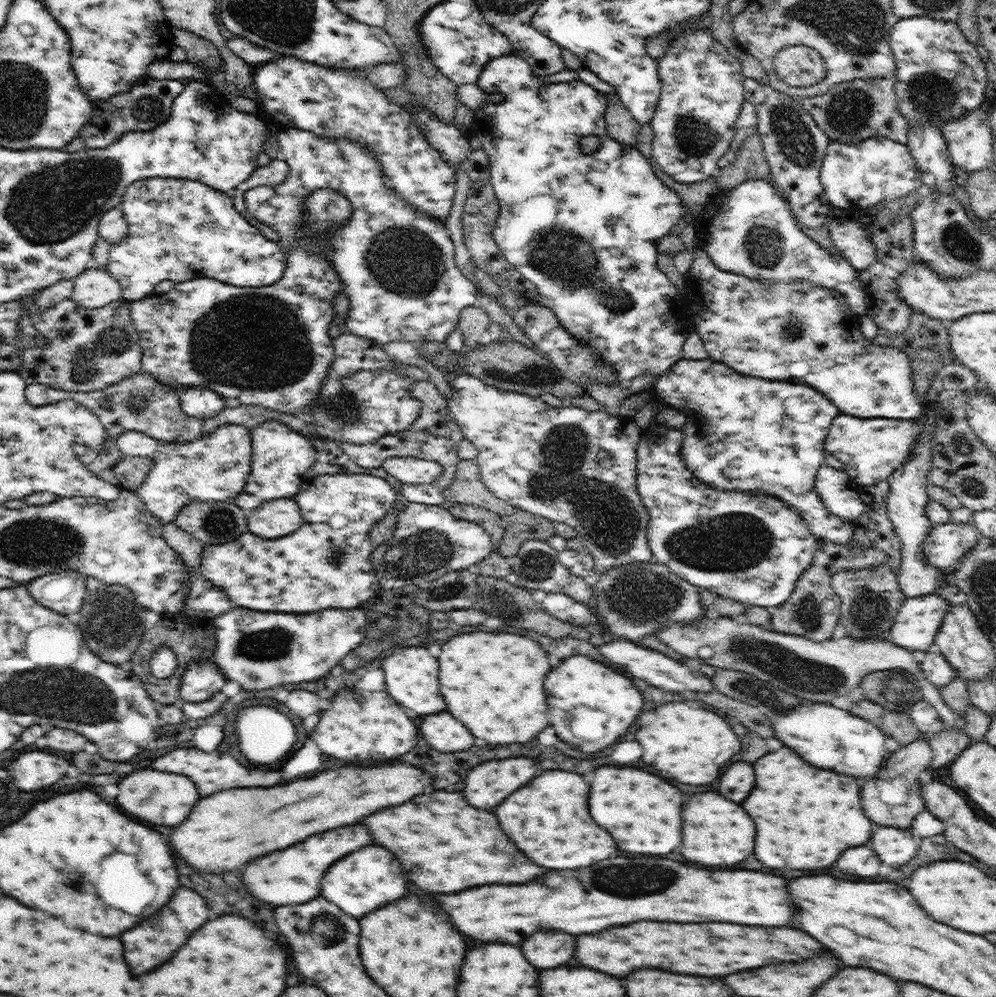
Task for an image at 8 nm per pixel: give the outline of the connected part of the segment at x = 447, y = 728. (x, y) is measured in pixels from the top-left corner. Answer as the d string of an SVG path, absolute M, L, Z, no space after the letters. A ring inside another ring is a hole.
M448 712L426 716L420 724L422 736L428 744L440 752L460 752L474 744L474 736Z

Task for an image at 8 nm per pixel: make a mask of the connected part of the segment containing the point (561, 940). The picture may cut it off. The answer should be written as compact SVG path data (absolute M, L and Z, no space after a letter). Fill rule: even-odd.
M536 932L522 944L526 960L536 968L566 964L576 950L576 938L566 932Z

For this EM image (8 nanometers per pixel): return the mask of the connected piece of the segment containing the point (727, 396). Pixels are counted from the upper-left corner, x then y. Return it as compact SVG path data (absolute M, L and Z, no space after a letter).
M681 357L666 374L657 378L652 389L656 398L686 415L680 454L685 467L716 490L763 492L779 498L795 511L818 542L847 544L855 538L855 524L830 514L815 491L815 480L825 455L825 440L839 408L827 396L806 384L766 380L730 370L726 364L712 360L686 360Z

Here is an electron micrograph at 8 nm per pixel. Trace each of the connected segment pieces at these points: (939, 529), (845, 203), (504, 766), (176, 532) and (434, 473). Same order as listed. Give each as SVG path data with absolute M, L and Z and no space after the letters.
M974 522L934 525L924 541L923 551L930 564L952 571L976 547L980 536Z
M885 136L854 144L829 141L819 177L828 202L839 209L866 208L886 199L894 200L916 191L923 192L925 188L908 147Z
M506 758L490 760L468 772L468 788L464 786L464 798L468 804L480 810L494 810L506 796L538 776L542 768L530 758Z
M175 522L163 525L162 536L164 540L179 554L185 565L200 566L201 552L204 543L191 534L184 532Z
M392 456L387 458L380 472L388 474L393 480L403 484L419 485L434 482L440 478L443 468L433 460L421 458L400 458Z

